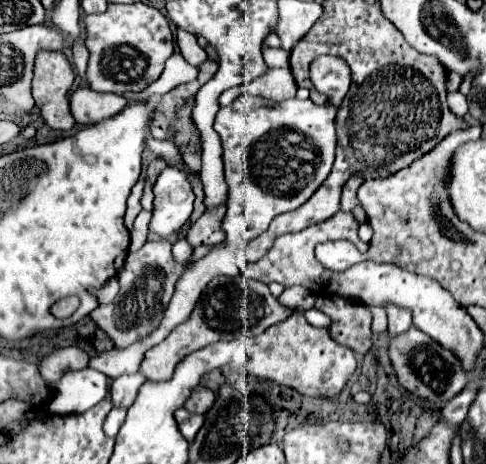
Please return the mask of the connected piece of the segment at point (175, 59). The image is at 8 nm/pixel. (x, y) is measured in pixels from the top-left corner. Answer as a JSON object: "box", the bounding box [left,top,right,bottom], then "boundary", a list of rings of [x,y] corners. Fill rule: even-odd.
{"box":[125,53,199,101],"boundary":[[[173,53],[165,63],[165,71],[161,73],[161,77],[155,83],[151,83],[141,93],[125,93],[125,97],[129,101],[145,101],[149,97],[161,97],[161,95],[169,93],[171,89],[175,89],[177,85],[193,81],[197,75],[199,75],[197,67],[191,67],[179,53]]]}

